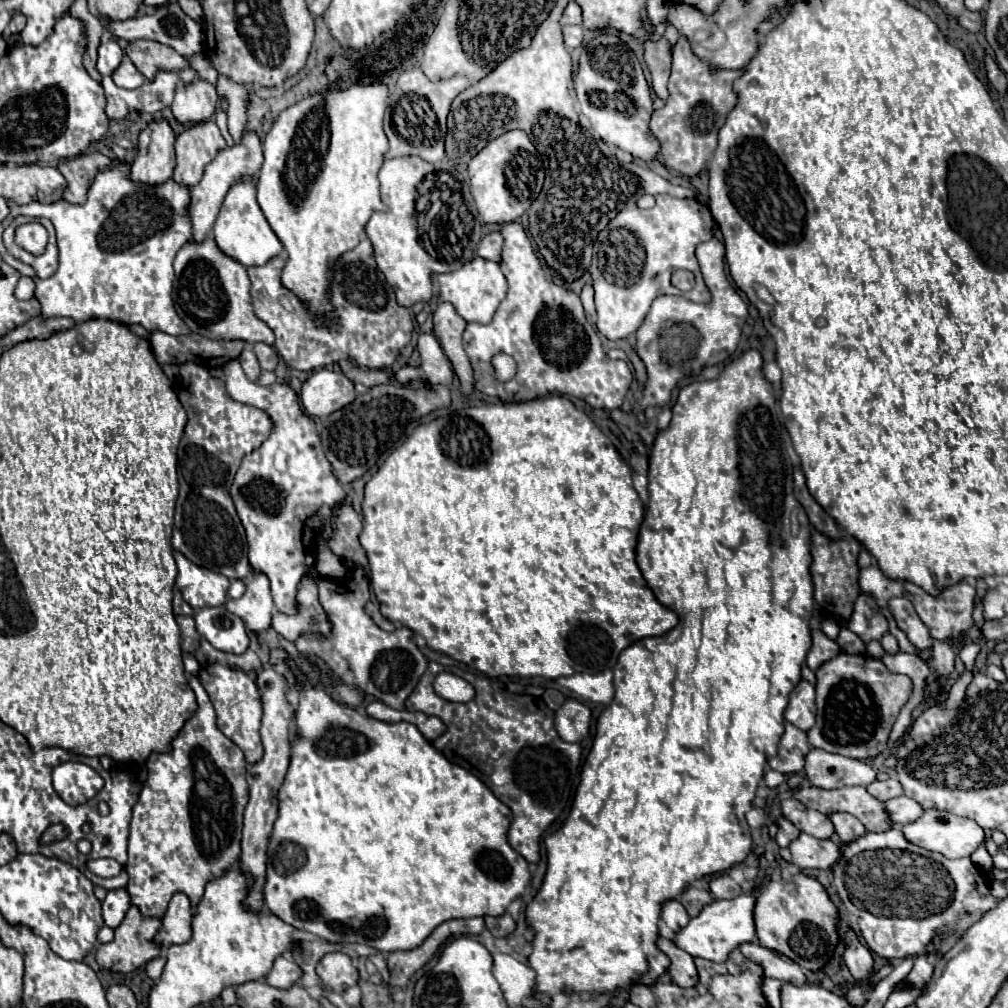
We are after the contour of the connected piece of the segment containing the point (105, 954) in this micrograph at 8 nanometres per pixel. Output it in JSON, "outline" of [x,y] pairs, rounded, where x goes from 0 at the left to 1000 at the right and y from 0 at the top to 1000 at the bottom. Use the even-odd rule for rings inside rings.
{"outline":[[[131,898],[131,900],[127,902],[121,918],[113,924],[113,926],[115,926],[113,934],[111,934],[111,936],[103,936],[103,938],[97,939],[95,953],[97,953],[101,959],[105,959],[105,961],[109,961],[109,963],[115,963],[115,965],[135,963],[137,959],[145,957],[149,951],[159,949],[159,943],[161,943],[161,941],[153,936],[153,930],[155,930],[155,926],[159,924],[159,920],[161,920],[161,914],[159,914],[159,912],[155,912],[155,910],[143,910],[143,908],[139,906],[139,902]]]}

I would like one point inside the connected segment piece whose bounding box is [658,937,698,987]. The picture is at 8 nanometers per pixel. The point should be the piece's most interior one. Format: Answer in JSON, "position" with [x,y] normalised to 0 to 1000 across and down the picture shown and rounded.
{"position":[678,963]}

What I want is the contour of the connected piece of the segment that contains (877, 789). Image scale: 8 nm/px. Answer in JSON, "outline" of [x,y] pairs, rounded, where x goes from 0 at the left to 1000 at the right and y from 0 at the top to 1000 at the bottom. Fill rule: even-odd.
{"outline":[[[879,773],[879,775],[867,775],[863,777],[861,781],[861,787],[865,791],[869,791],[871,795],[883,795],[887,791],[893,791],[897,785],[895,785],[895,779],[891,777],[891,773]]]}

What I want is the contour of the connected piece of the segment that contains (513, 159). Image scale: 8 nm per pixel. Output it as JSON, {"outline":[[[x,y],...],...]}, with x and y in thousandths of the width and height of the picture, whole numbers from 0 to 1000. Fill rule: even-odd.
{"outline":[[[510,128],[486,140],[464,162],[464,174],[466,174],[466,191],[480,221],[502,223],[514,219],[516,213],[524,209],[528,199],[538,189],[540,164],[524,134],[516,128]]]}

